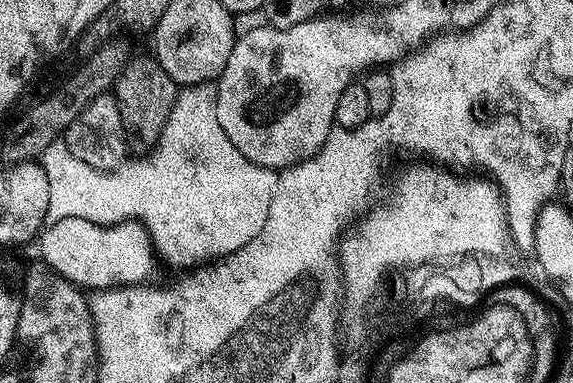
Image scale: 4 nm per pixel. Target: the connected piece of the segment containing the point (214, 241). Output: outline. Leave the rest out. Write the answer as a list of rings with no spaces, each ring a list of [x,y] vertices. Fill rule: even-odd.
[[[217,82],[192,83],[183,86],[179,90],[176,101],[172,105],[172,113],[168,113],[168,121],[160,133],[158,142],[153,144],[151,155],[146,155],[143,159],[131,158],[122,164],[121,167],[115,167],[112,171],[101,171],[92,169],[92,165],[84,165],[84,161],[76,161],[72,153],[68,153],[65,142],[59,141],[48,145],[44,149],[41,157],[44,173],[48,173],[48,213],[46,214],[46,223],[52,224],[56,221],[64,221],[64,217],[84,217],[84,221],[93,223],[104,223],[107,225],[129,223],[131,221],[142,224],[150,235],[151,248],[159,260],[162,259],[170,267],[186,267],[182,269],[197,269],[205,264],[214,262],[215,259],[223,259],[228,253],[236,253],[236,249],[244,249],[256,233],[264,229],[264,221],[268,221],[268,209],[272,205],[272,193],[276,193],[276,181],[278,180],[278,171],[272,167],[256,165],[256,161],[248,161],[232,141],[228,141],[228,133],[220,125],[220,117],[216,117],[216,97],[218,96]]]

